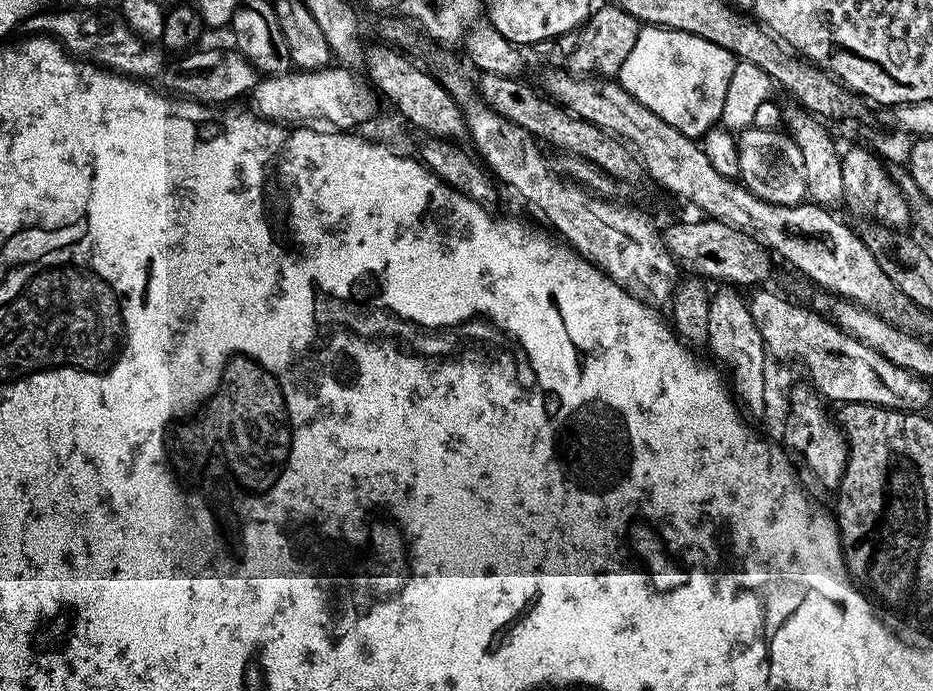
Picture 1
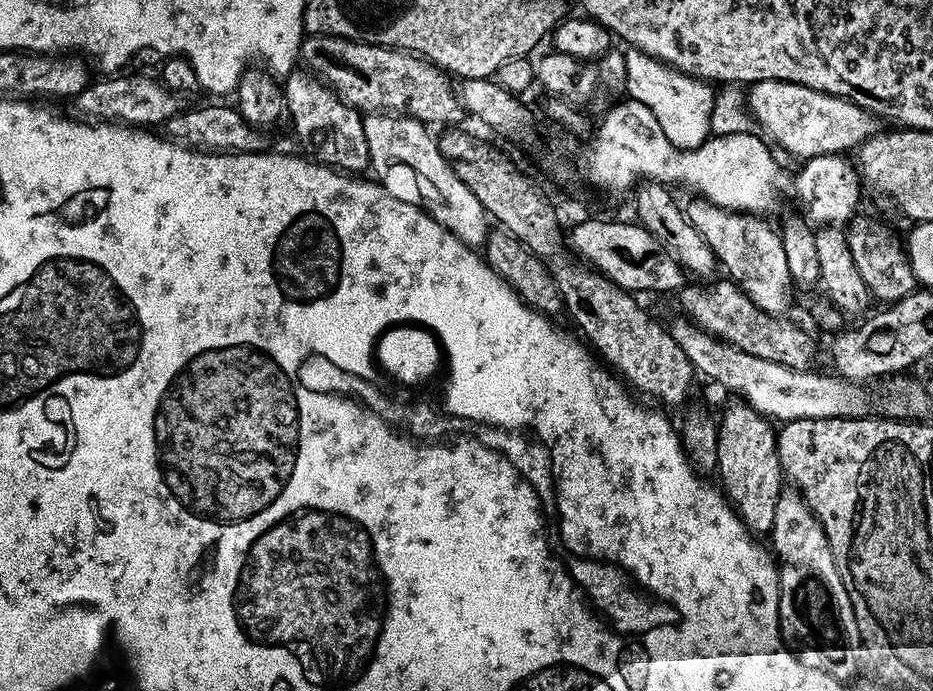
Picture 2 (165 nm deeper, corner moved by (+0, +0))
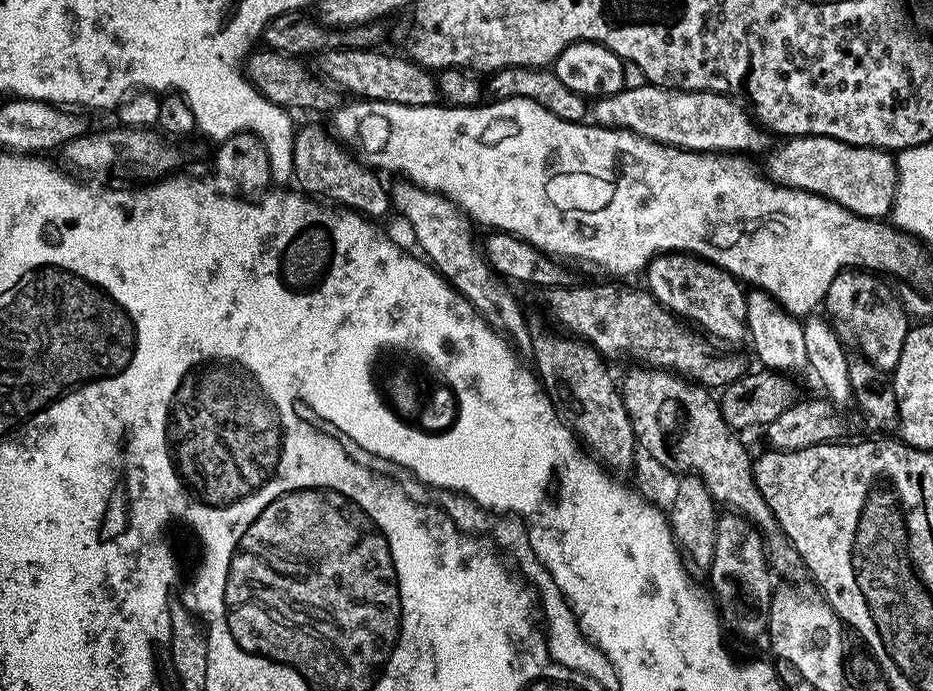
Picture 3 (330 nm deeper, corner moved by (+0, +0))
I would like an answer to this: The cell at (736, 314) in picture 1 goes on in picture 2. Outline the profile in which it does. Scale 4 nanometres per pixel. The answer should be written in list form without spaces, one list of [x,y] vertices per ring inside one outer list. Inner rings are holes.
[[[735,402],[718,420],[719,432],[717,469],[719,483],[729,504],[735,508],[740,520],[753,534],[771,533],[774,526],[774,509],[786,477],[780,470],[776,449],[777,429],[771,419],[755,412],[748,404]],[[772,427],[774,427],[772,429]],[[724,483],[724,484],[723,484]]]

